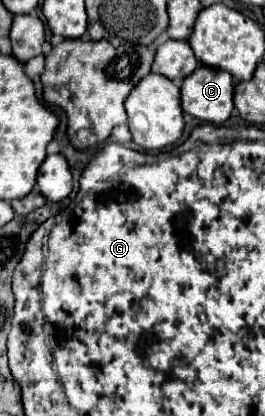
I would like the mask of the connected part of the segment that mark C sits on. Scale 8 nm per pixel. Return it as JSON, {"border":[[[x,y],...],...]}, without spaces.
{"border":[[[197,66],[195,72],[183,80],[181,106],[185,114],[197,118],[199,122],[223,124],[233,112],[233,76],[219,68]]]}

